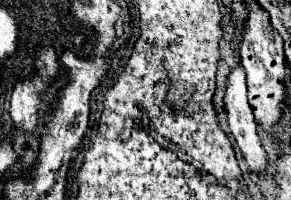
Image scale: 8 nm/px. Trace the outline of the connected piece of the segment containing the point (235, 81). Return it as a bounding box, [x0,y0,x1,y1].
[224,65,266,175]

